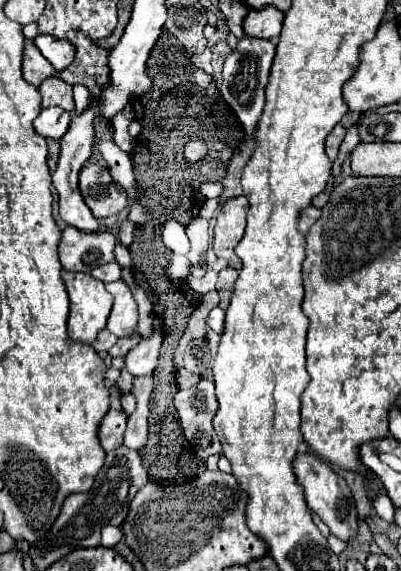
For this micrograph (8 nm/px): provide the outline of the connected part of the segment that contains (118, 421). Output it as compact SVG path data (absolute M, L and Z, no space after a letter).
M115 409L107 411L107 415L99 425L99 443L106 452L123 445L125 425L127 425L127 417L123 411L115 411Z

